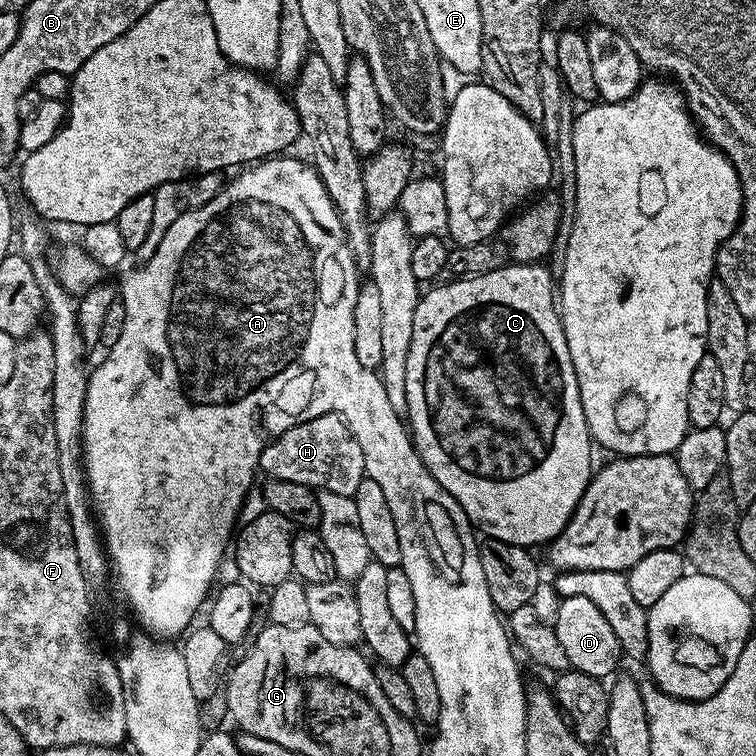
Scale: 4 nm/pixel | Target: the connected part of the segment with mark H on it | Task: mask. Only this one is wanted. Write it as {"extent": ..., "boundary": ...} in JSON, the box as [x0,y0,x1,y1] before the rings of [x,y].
{"extent":[258,412,366,498],"boundary":[[[335,412],[302,422],[265,443],[258,468],[272,480],[294,482],[324,494],[349,498],[355,497],[356,487],[366,476],[364,455],[352,437],[352,429],[343,415]]]}

